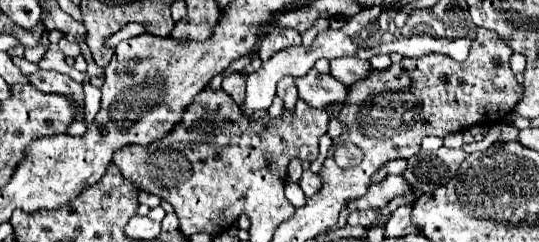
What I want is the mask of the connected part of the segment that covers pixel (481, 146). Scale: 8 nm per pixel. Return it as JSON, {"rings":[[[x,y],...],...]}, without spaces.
{"rings":[[[503,122],[494,124],[488,131],[482,141],[473,141],[470,144],[463,144],[462,149],[466,154],[472,154],[477,151],[484,151],[498,142],[508,142],[517,140],[519,129],[514,126],[506,126]]]}

